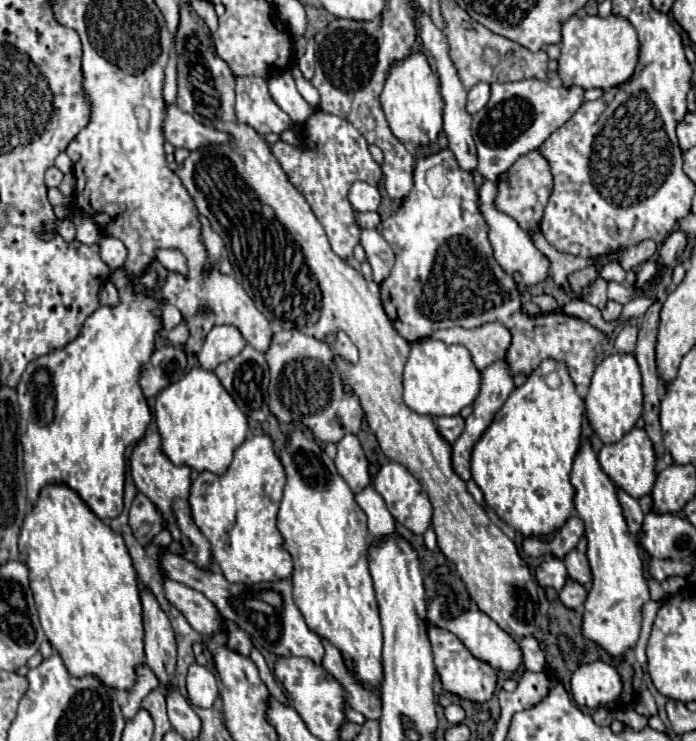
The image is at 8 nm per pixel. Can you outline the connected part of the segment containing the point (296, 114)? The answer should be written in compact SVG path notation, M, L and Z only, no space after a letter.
M288 72L272 76L268 82L268 88L270 88L272 100L294 120L294 124L304 124L316 112L316 108L300 96Z

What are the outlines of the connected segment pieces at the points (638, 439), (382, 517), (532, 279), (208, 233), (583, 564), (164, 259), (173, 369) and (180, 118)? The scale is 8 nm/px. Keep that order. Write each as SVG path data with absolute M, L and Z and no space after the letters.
M632 428L620 442L602 446L602 450L598 452L598 462L600 462L602 470L608 474L608 478L618 488L628 492L632 498L640 498L640 496L648 494L654 486L654 480L656 480L656 470L654 470L656 468L656 454L654 454L650 438L640 428Z
M366 486L360 494L356 494L356 502L368 516L368 530L372 538L394 536L398 532L396 522L388 512L382 496L372 486Z
M486 180L480 188L480 194L478 194L478 208L480 208L480 214L484 216L490 232L488 232L488 238L490 238L490 244L492 244L492 250L494 250L494 258L496 262L516 280L516 282L524 282L528 286L534 286L538 282L544 282L548 276L552 276L552 264L550 260L534 246L534 242L530 240L528 232L524 232L518 222L510 216L506 216L504 212L498 212L494 200L496 200L496 194L498 194L498 186L496 182L490 182Z
M200 216L200 222L202 222L202 242L204 242L206 250L208 250L208 258L210 258L212 266L218 266L224 242L222 242L222 238L216 232L212 232L210 222L204 216Z
M582 544L578 548L574 548L566 558L564 558L564 564L566 564L566 570L568 570L568 576L580 584L588 584L592 580L590 576L590 566L588 566L588 560L586 556L582 556Z
M160 249L156 258L168 270L173 269L184 276L188 273L186 259L179 250Z
M164 346L160 350L156 350L150 358L148 364L142 366L140 372L140 388L144 392L146 398L158 394L162 388L166 388L172 382L178 382L184 372L186 372L188 360L186 360L186 352L182 348L176 346Z
M176 104L168 108L168 116L164 120L164 138L174 148L186 148L186 150L196 150L206 142L222 144L230 140L228 134L196 122L190 114L182 112Z

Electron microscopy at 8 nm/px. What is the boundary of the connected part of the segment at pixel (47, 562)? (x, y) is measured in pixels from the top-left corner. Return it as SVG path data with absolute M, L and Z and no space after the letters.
M64 484L42 488L36 506L28 512L20 534L20 560L30 570L30 588L38 608L40 624L52 648L62 656L74 678L94 676L108 688L130 690L136 684L136 668L144 664L144 624L138 574L120 534L106 526Z

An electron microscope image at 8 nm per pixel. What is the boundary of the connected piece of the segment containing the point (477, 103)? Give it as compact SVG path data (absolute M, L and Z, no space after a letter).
M486 82L476 84L472 90L468 90L468 106L466 106L466 110L470 114L476 114L478 110L482 110L486 106L488 98L490 98L490 86Z

